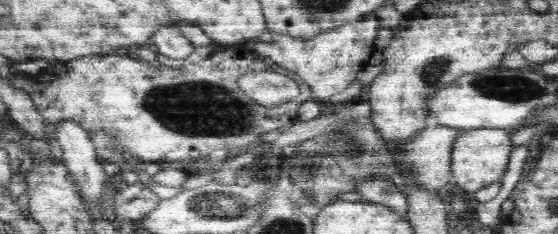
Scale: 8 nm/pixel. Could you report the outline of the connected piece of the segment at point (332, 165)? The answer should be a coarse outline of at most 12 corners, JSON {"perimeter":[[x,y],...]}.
{"perimeter":[[348,124],[284,168],[316,198],[392,184],[405,197],[454,182],[436,125],[388,141]]}

